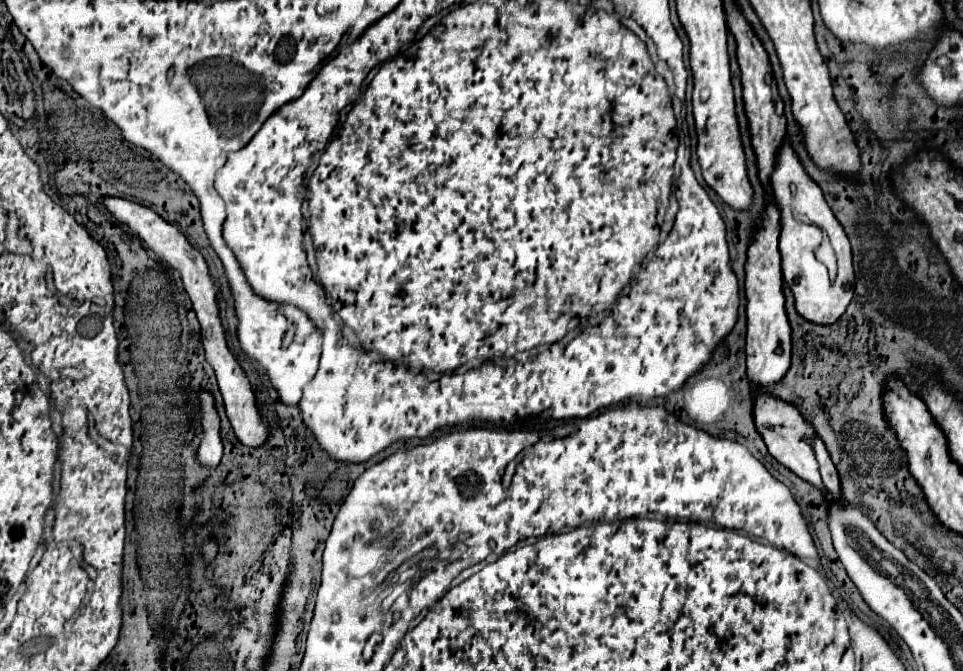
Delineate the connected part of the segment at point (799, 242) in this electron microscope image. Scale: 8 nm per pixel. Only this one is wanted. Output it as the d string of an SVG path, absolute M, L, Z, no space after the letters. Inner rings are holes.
M784 140L782 148L778 150L776 168L772 172L772 190L782 214L782 232L780 232L782 274L784 282L794 294L796 312L804 316L804 320L810 320L812 324L834 324L846 312L854 296L854 268L852 268L850 242L844 228L832 214L830 206L826 204L822 190L818 188L816 182L810 180L810 176L798 162L800 160L792 150L790 142ZM824 236L828 236L838 256L838 278L834 284L830 284L826 266L814 258L814 250L820 246Z

